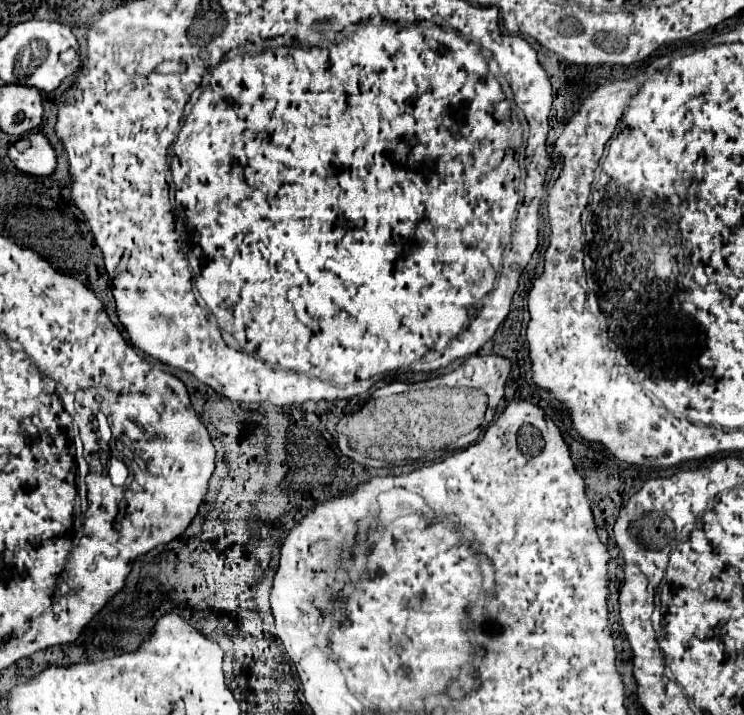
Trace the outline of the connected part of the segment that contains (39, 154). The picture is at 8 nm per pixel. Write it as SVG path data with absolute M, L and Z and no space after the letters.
M27 133L17 143L9 145L11 163L33 177L47 177L55 169L55 151L43 133Z

